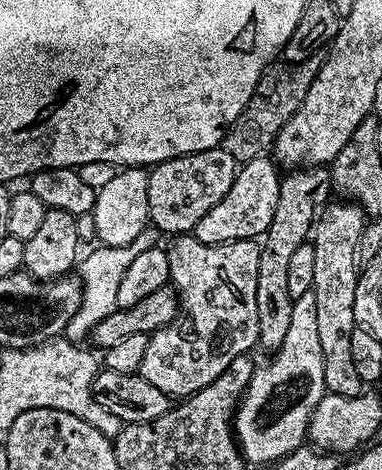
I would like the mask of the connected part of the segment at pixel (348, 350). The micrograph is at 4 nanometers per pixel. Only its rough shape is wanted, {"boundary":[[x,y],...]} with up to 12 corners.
{"boundary":[[353,201],[327,202],[312,228],[324,385],[364,390],[352,362],[358,242]]}

